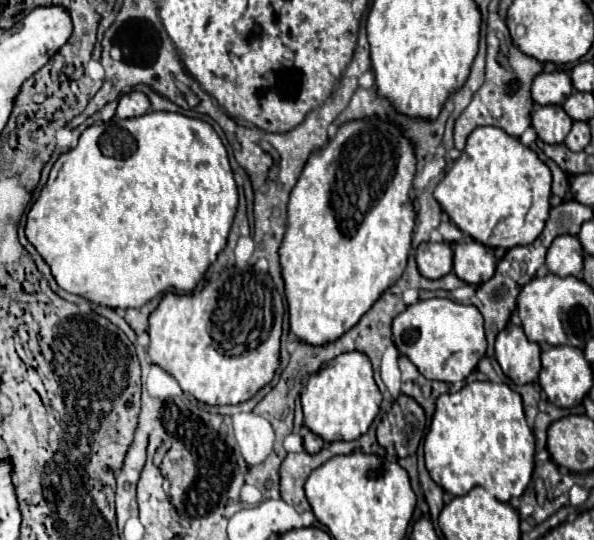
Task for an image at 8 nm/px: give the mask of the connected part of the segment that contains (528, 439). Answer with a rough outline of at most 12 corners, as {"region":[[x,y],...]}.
{"region":[[442,394],[426,434],[432,480],[500,502],[534,470],[520,394]]}

